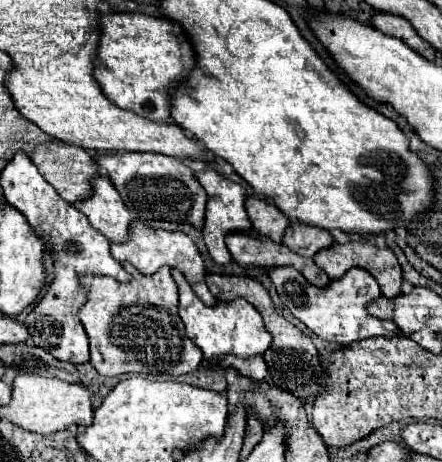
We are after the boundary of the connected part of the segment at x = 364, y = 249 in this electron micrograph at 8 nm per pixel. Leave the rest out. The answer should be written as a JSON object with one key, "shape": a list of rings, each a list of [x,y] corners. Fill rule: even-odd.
{"shape":[[[352,240],[352,242],[346,242],[346,244],[334,242],[330,248],[320,250],[314,256],[314,262],[328,274],[330,280],[336,280],[336,278],[344,276],[350,268],[358,266],[358,268],[368,270],[378,280],[380,290],[386,298],[396,298],[402,292],[402,268],[400,268],[394,252],[390,248],[378,248],[374,240]]]}

